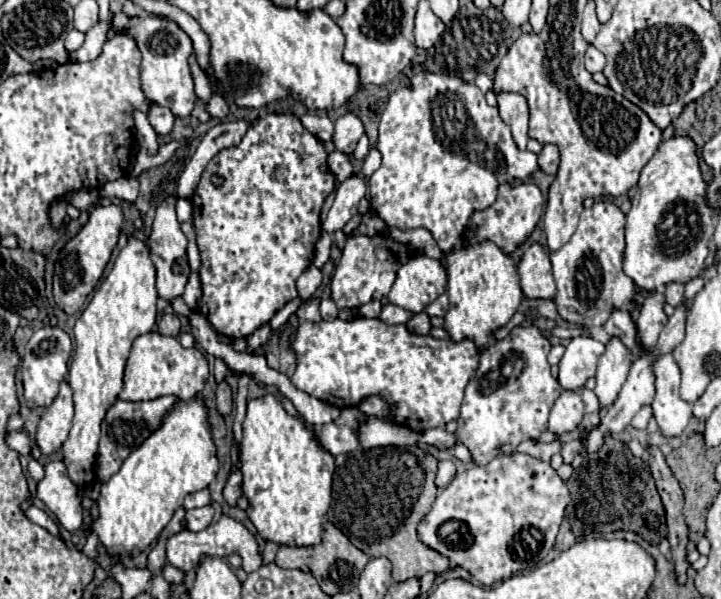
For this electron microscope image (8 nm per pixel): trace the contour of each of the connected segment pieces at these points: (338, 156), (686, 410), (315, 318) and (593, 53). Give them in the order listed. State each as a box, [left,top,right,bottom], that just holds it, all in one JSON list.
[[327,151,353,183],[653,355,691,437],[297,299,321,323],[585,45,605,73]]

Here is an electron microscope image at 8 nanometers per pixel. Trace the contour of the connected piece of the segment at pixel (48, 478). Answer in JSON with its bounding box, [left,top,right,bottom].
[37,461,83,533]

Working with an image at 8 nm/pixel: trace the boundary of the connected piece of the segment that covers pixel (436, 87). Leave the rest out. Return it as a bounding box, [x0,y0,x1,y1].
[367,71,539,253]

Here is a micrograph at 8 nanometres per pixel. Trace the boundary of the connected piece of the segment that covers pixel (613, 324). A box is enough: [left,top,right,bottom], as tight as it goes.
[605,311,647,357]

